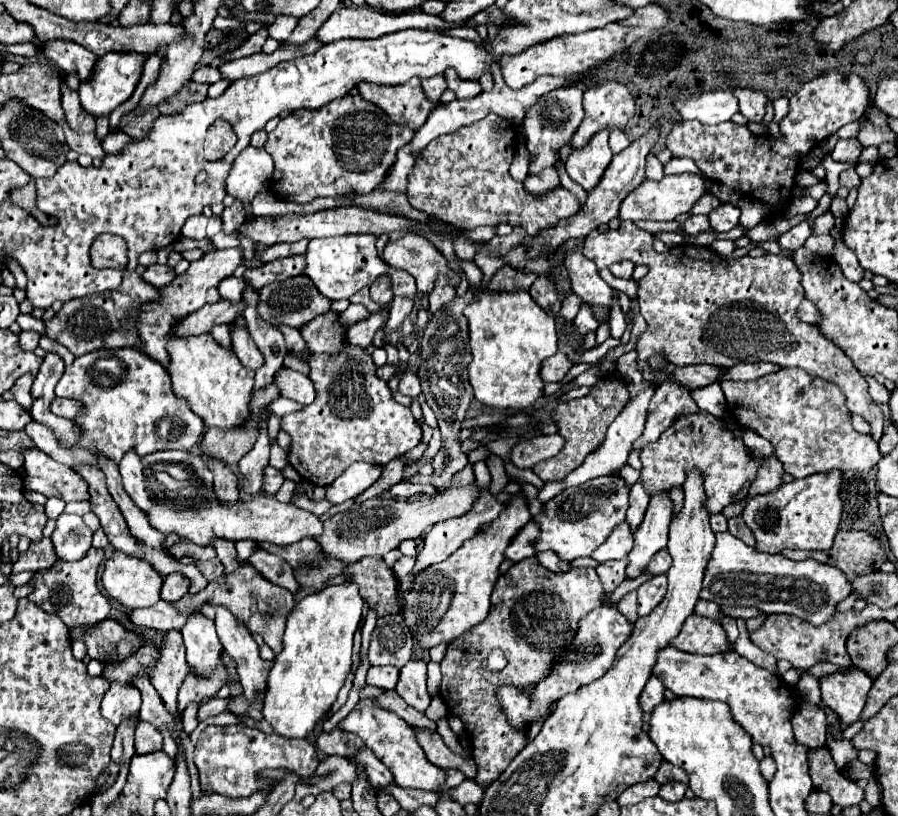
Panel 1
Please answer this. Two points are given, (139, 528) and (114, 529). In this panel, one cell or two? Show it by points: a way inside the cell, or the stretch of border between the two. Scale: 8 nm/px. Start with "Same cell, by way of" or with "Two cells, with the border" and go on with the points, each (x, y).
Two cells, with the border (100, 467), (101, 471), (105, 474), (109, 493), (115, 500), (115, 503), (117, 503), (117, 507), (119, 507), (132, 537), (137, 542)

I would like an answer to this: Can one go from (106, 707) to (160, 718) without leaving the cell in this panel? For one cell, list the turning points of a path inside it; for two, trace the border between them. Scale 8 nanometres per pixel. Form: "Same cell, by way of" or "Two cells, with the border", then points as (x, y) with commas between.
Two cells, with the border (133, 684), (141, 692), (142, 705), (140, 706), (138, 716)

